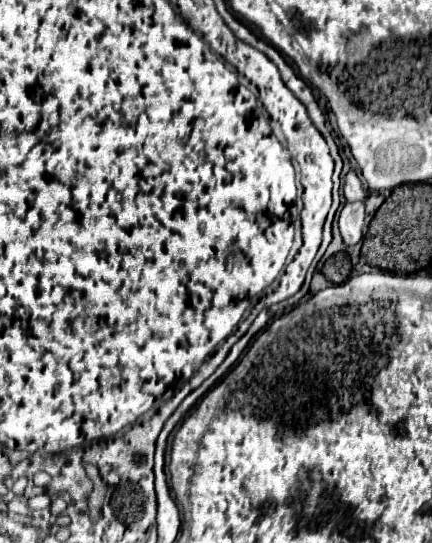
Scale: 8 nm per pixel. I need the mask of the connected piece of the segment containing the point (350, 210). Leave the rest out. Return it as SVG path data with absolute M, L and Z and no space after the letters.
M346 202L338 218L340 234L346 246L354 246L364 236L364 202Z

